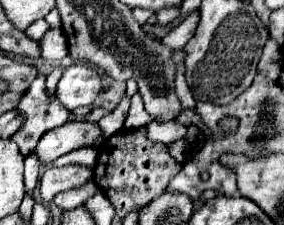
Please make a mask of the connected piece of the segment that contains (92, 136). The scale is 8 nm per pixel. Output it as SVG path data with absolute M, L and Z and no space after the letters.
M67 121L65 125L51 129L45 133L35 149L37 159L47 165L55 161L57 157L71 153L73 149L93 145L95 141L101 141L105 135L99 129L97 123L81 123L81 121Z

